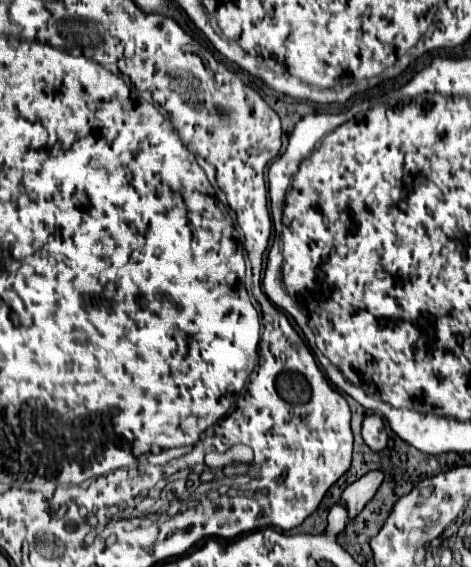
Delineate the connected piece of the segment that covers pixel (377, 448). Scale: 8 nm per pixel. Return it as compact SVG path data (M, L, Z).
M367 416L363 422L363 430L361 436L365 440L365 444L373 450L373 452L381 452L387 446L387 432L385 432L385 424L379 416Z

